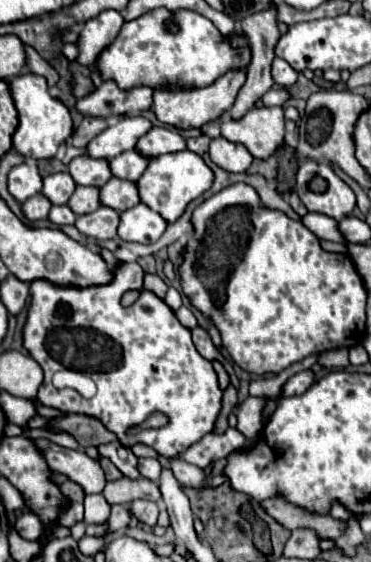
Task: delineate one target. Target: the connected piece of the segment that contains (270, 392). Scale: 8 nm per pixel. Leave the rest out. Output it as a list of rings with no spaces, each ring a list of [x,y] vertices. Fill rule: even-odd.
[[[309,355],[305,357],[303,361],[299,363],[293,363],[291,367],[283,369],[281,373],[273,375],[273,377],[265,377],[265,379],[255,379],[251,381],[251,387],[249,387],[249,393],[253,397],[263,397],[265,399],[265,407],[263,407],[263,425],[269,421],[271,413],[275,411],[281,395],[283,395],[283,385],[287,383],[287,379],[299,371],[305,371],[305,369],[311,369],[315,363],[319,361],[319,355]]]

